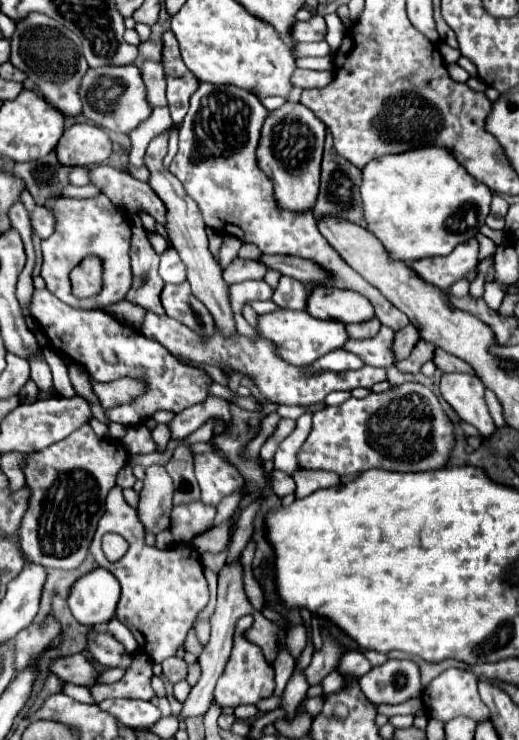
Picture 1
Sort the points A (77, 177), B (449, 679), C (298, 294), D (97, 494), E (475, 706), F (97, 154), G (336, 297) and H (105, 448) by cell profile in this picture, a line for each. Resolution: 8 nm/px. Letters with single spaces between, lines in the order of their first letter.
A
B E
C
D H
F
G

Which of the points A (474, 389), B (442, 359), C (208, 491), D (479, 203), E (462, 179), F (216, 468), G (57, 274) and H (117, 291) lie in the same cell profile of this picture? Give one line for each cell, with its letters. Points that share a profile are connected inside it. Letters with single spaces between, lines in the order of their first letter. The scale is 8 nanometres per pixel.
A
B
C F
D E
G H

